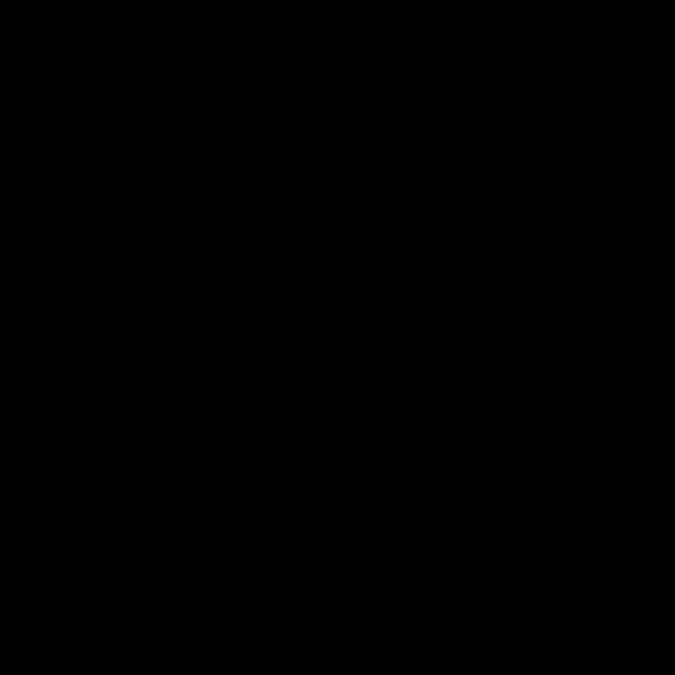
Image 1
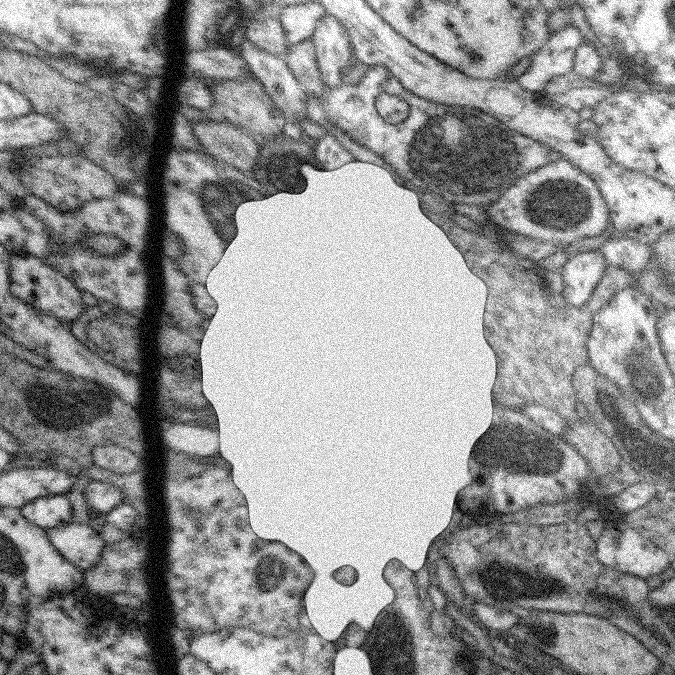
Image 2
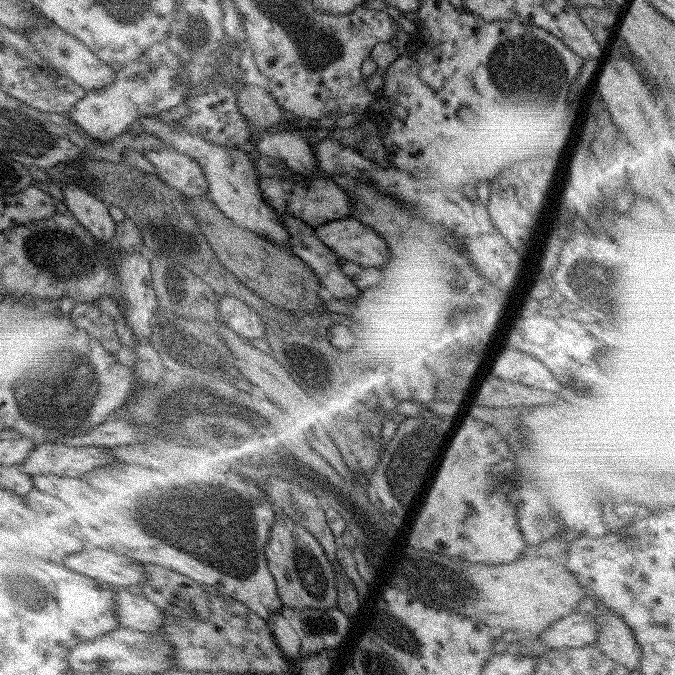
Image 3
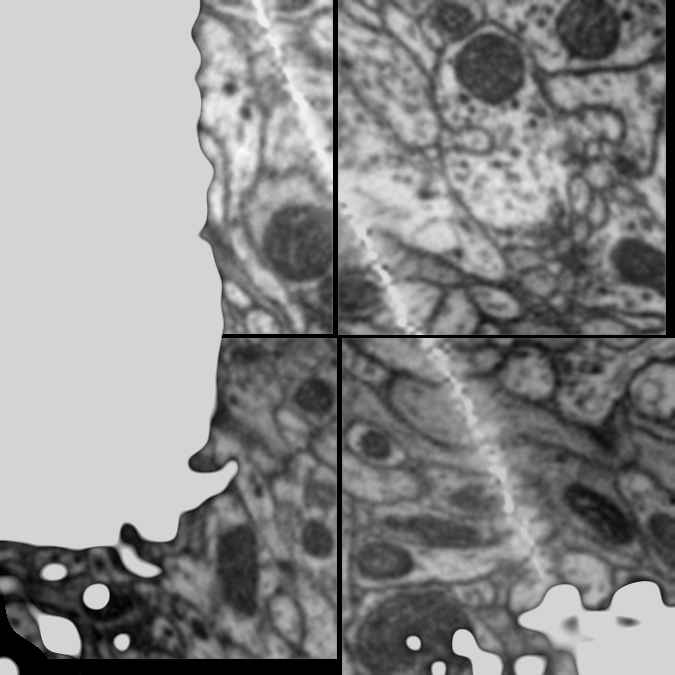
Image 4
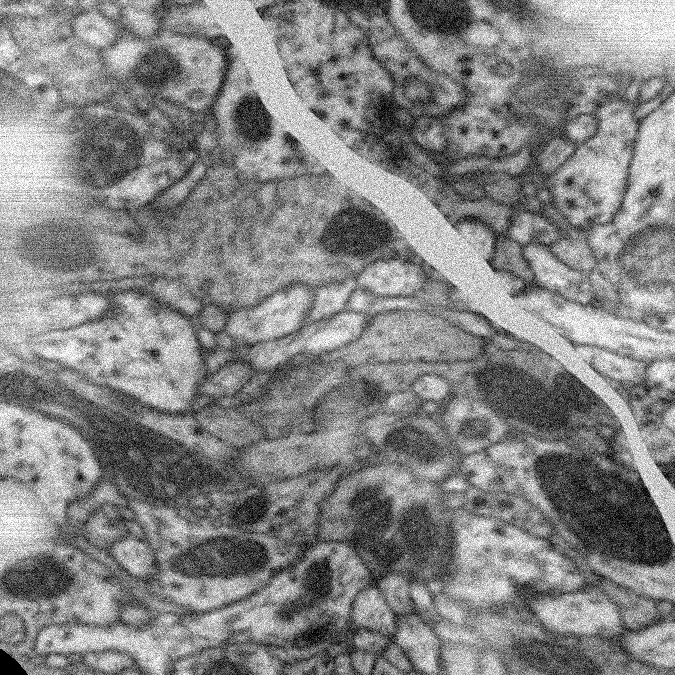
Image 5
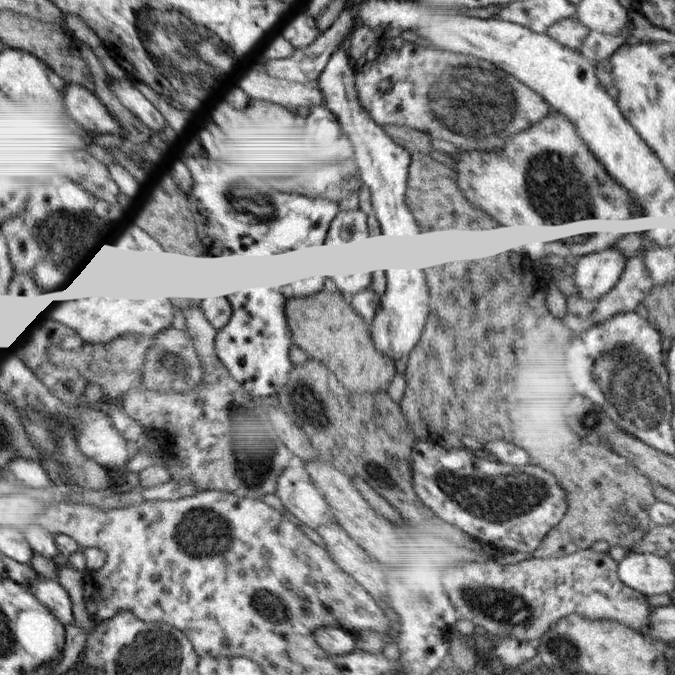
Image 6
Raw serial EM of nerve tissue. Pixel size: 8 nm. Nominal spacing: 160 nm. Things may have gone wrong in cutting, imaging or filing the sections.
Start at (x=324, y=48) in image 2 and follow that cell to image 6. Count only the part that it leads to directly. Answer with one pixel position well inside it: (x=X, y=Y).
(x=400, y=315)

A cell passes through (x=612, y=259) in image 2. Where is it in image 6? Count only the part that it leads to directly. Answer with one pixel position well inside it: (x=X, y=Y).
(x=661, y=265)

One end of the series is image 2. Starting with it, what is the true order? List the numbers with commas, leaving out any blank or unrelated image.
2, 6, 5, 3, 4

